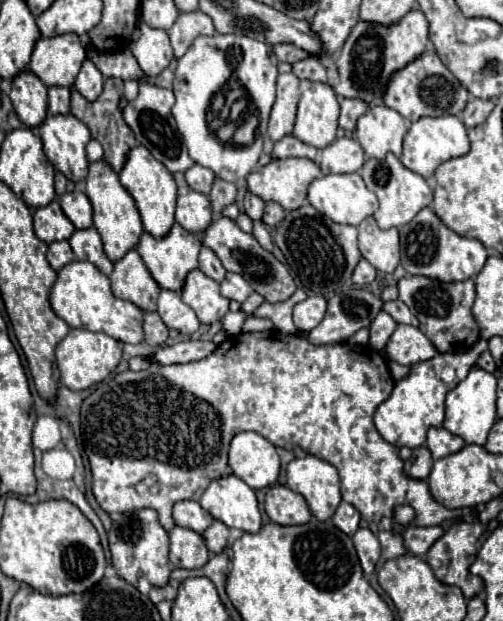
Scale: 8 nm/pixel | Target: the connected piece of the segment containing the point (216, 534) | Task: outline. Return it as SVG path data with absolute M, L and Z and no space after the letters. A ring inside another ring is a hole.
M214 521L204 533L204 543L212 553L222 553L224 547L228 545L228 537L230 537L230 529L222 523L222 521Z

